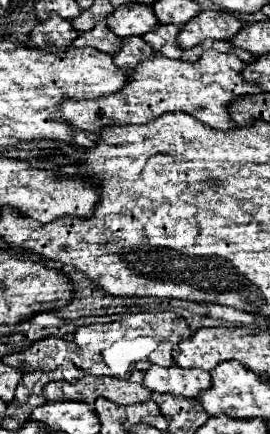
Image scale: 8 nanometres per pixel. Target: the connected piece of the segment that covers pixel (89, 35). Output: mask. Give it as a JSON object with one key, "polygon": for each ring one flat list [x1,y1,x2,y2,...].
{"polygon":[[105,21,97,23,97,27,93,31,81,33,75,41,73,47,93,47,105,53,117,53,117,49,121,49,121,39,117,35,113,35,113,31,107,27]]}

